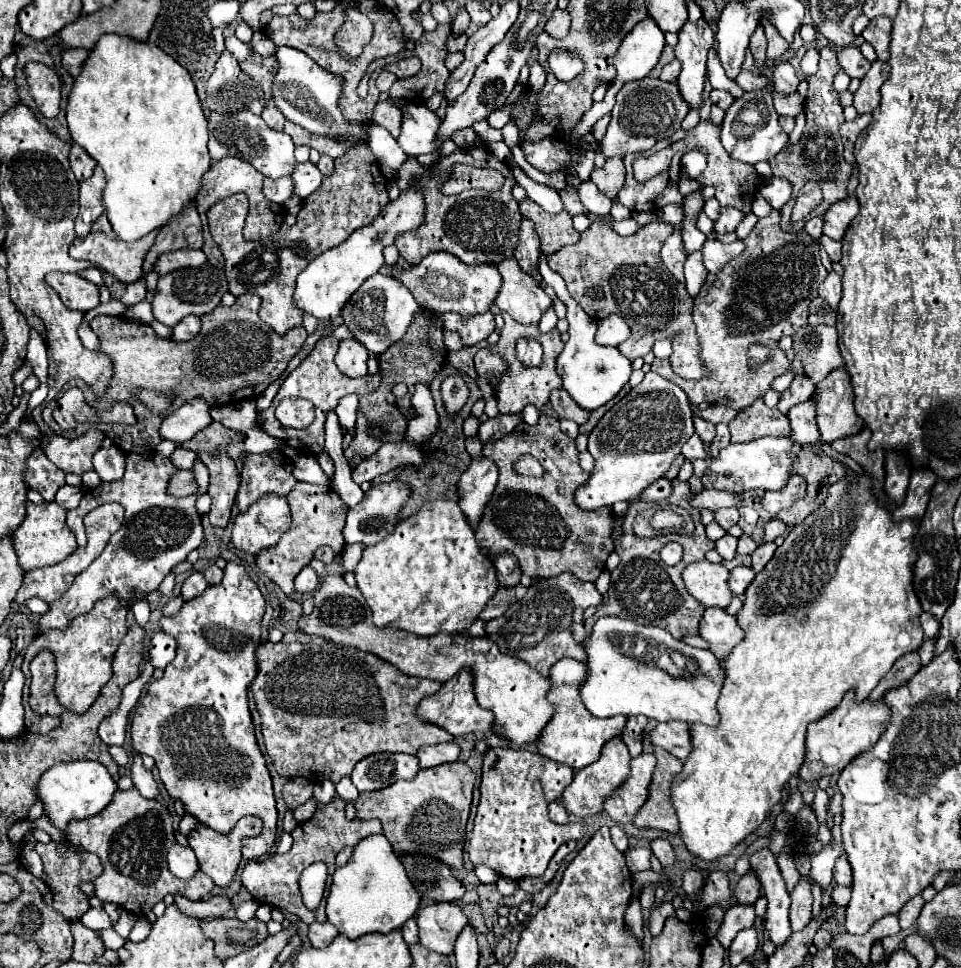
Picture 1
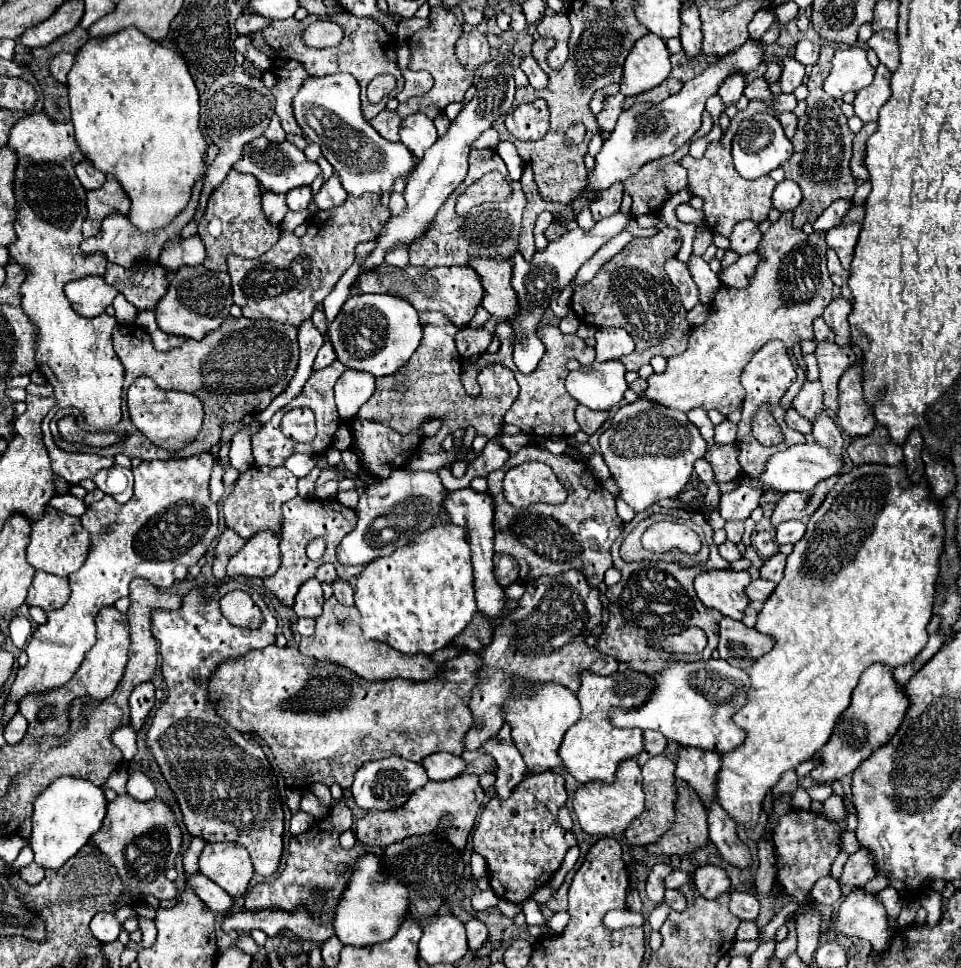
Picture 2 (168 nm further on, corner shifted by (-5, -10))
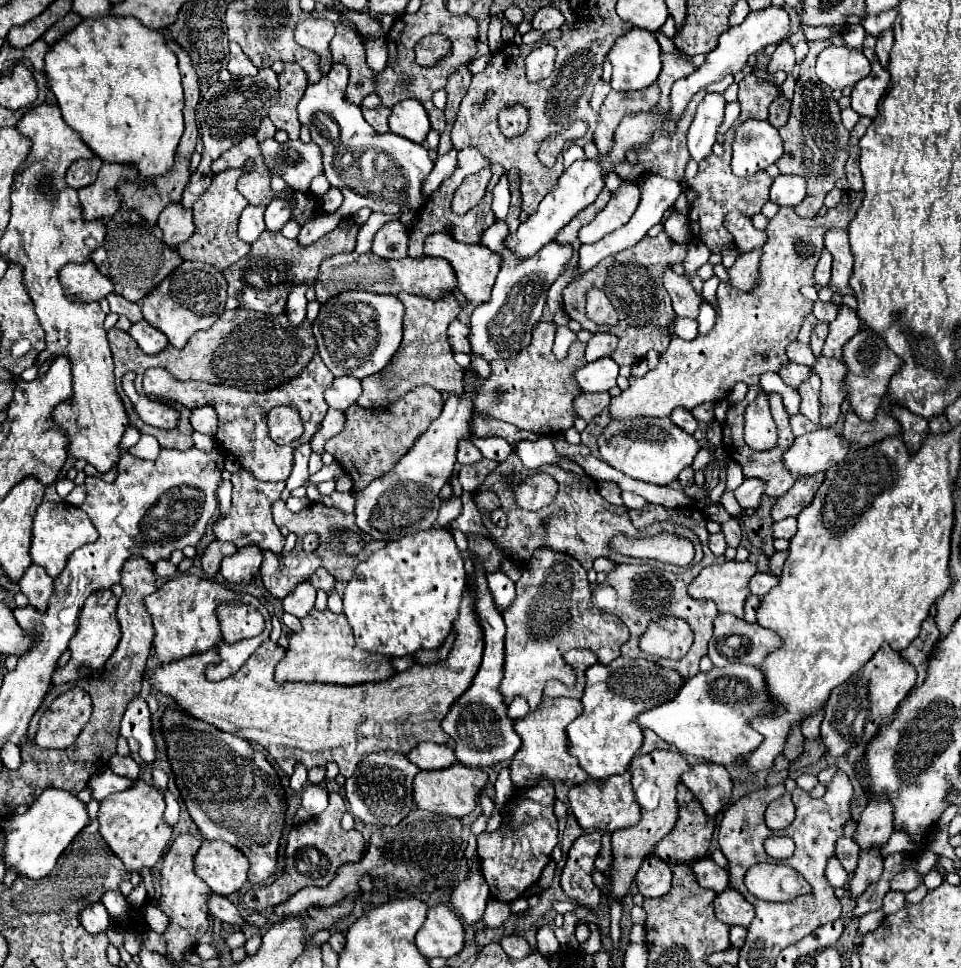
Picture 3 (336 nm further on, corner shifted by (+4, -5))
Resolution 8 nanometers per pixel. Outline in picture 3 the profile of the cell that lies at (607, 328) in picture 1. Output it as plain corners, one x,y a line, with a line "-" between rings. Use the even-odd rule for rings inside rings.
596,332
586,346
586,360
598,360
602,356
610,356
618,344
618,338
610,332

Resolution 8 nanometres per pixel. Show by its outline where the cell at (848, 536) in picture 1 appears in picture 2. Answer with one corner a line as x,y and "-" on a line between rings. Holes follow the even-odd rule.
865,463
865,465
851,467
849,471
839,475
839,481
827,493
821,507
807,519
807,533
799,543
795,543
793,553
787,557
785,577
781,579
777,589
771,593
771,597
763,603
763,609
759,611
759,619
757,619
757,625
755,625
755,629
759,633
775,637
777,643
749,671
749,675
751,675
749,703
733,717
735,723
741,729
747,731
747,739
741,747
737,747
735,751
721,757
721,771
719,771
719,779
717,779
717,795
719,795
721,807
735,819
737,825
741,825
743,829
753,829
757,819
759,819
759,813
761,813
763,797
775,787
779,777
787,769
795,769
805,759
813,757
827,743
839,715
849,707
851,693
857,687
861,673
869,665
881,661
881,663
895,669
899,665
907,665
909,661
913,661
917,657
917,653
925,647
925,643
927,643
927,623
933,617
935,581
937,581
937,573
939,573
939,557
941,557
941,551
943,551
943,539
945,539
945,513
943,513
941,501
931,503
931,495
927,495
927,479
921,479
919,483
909,481
905,463
899,463
899,465

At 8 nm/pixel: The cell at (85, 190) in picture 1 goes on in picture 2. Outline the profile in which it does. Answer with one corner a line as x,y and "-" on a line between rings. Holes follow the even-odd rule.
107,175
107,181
103,183
101,189
87,191
87,219
83,223
83,237
93,237
97,235
101,221
113,213
127,213
131,207
131,201
127,199
127,193
123,187
119,187
119,181
113,175

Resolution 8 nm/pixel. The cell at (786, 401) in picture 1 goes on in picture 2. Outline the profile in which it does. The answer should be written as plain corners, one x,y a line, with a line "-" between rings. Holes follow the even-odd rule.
789,409
787,411
787,415
785,415
785,421
787,421
787,425
791,427
791,429
795,429
795,431
799,431
799,433
803,433
805,437
807,435
811,435
811,429
809,429
809,421
807,419
803,419
795,409

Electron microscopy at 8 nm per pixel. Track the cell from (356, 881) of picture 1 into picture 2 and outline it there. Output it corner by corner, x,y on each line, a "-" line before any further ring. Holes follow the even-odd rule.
369,853
359,859
349,879
349,885
335,909
335,923
333,923
335,935
343,945
355,945
355,947
387,941
397,933
399,923
407,915
407,909
409,909
407,889
395,879
387,877
379,857

